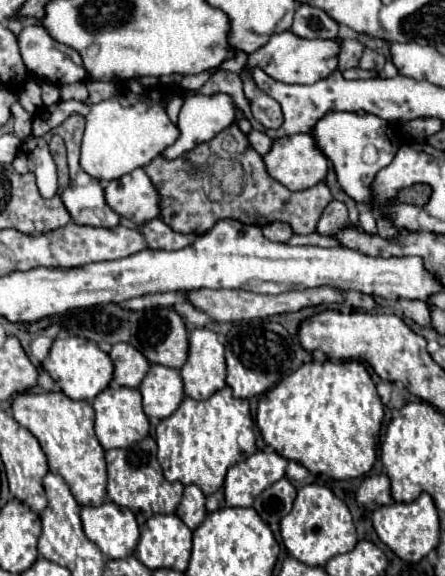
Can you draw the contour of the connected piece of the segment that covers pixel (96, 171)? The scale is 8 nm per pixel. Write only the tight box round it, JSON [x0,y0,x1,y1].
[31,91,179,181]

